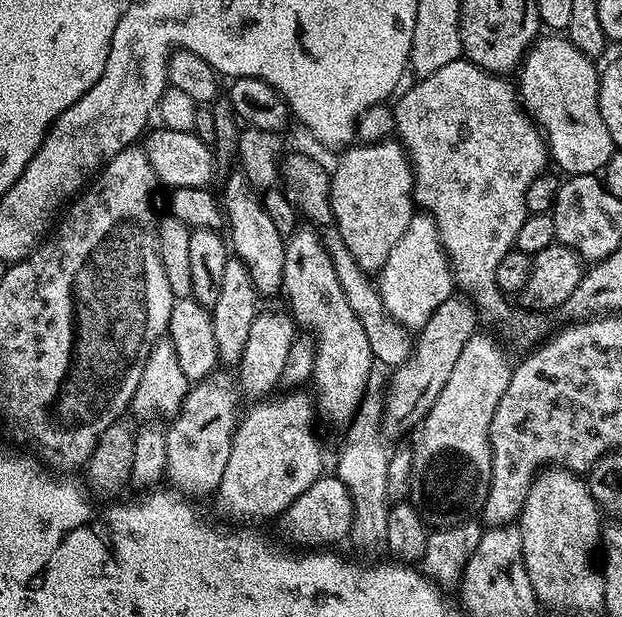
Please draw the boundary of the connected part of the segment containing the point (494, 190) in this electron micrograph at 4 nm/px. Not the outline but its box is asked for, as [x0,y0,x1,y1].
[393,59,549,346]

